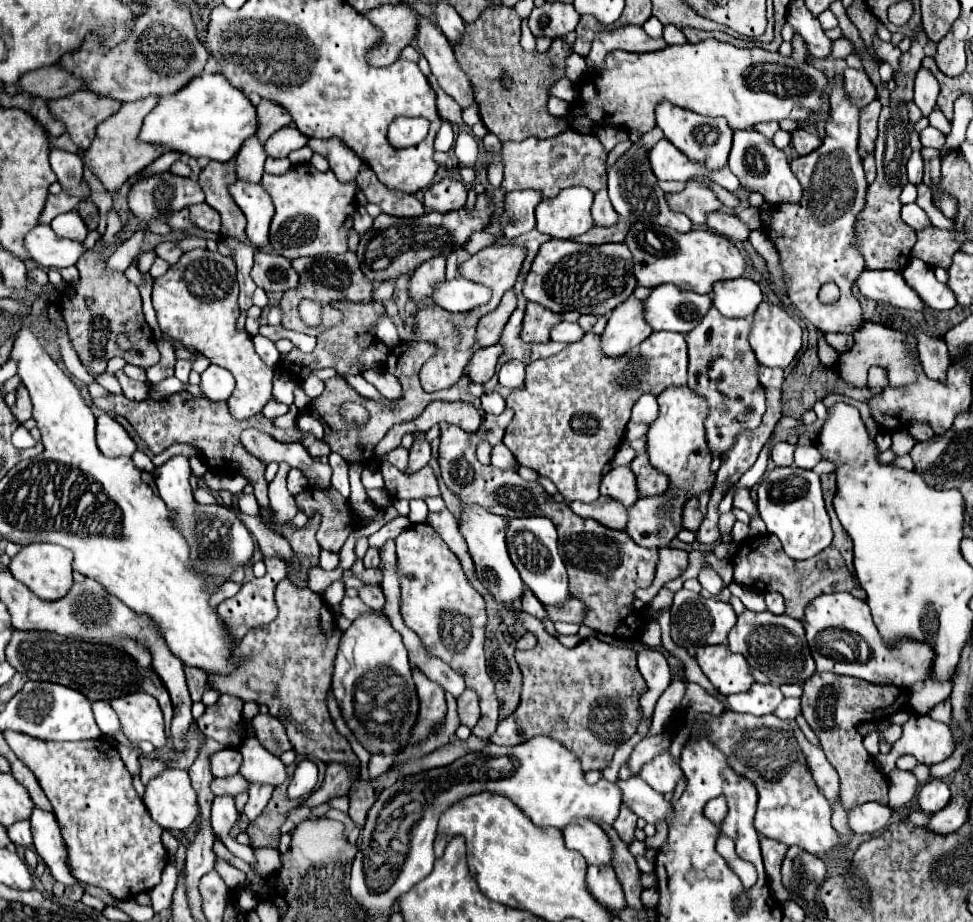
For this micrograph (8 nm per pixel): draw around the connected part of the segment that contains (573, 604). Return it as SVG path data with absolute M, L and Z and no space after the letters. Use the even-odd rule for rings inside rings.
M571 598L562 606L544 606L549 613L549 619L553 622L562 621L567 623L575 623L579 626L583 624L585 615L585 606L577 598Z

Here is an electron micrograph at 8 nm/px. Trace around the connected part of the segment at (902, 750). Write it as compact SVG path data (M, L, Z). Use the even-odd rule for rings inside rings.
M912 714L910 720L902 726L902 736L892 744L888 754L880 754L876 760L880 770L888 774L894 770L896 760L904 754L912 754L918 762L932 766L946 760L954 752L954 742L950 728L942 722L932 720L930 716Z

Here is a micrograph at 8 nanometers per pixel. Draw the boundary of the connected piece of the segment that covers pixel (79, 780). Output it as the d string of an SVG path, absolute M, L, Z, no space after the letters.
M4 732L4 738L12 752L34 772L50 800L68 850L70 874L80 884L106 890L116 900L128 900L140 892L152 890L160 882L160 874L170 858L160 840L164 830L146 812L142 798L132 786L132 774L120 760L118 750L106 738L86 742L44 742L18 732Z

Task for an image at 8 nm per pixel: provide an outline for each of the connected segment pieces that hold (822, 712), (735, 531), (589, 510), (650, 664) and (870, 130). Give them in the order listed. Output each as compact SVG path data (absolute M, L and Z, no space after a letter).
M832 672L814 674L810 680L804 682L802 714L820 738L826 758L840 774L842 806L858 806L874 800L878 804L888 804L888 780L878 770L876 760L866 752L856 726L862 722L872 722L874 716L878 716L874 722L886 720L888 716L904 710L906 706L908 694L902 688L890 684L870 684L866 680L850 676L834 676Z
M736 520L734 528L732 528L732 540L734 540L736 544L740 544L742 540L748 538L748 534L750 534L750 524L744 524L744 522Z
M600 496L590 504L570 502L570 510L580 518L592 518L612 530L624 530L626 526L626 508L608 496Z
M628 638L628 644L632 644L636 648L638 668L648 684L648 692L642 694L642 698L640 698L640 706L642 706L640 724L648 724L652 720L652 712L654 712L658 696L670 684L670 668L668 668L666 658L658 650L640 648L640 640L636 640L636 638Z
M880 100L870 102L860 112L860 140L858 140L858 152L860 156L866 156L868 150L874 150L874 140L878 134L878 114L880 114Z

